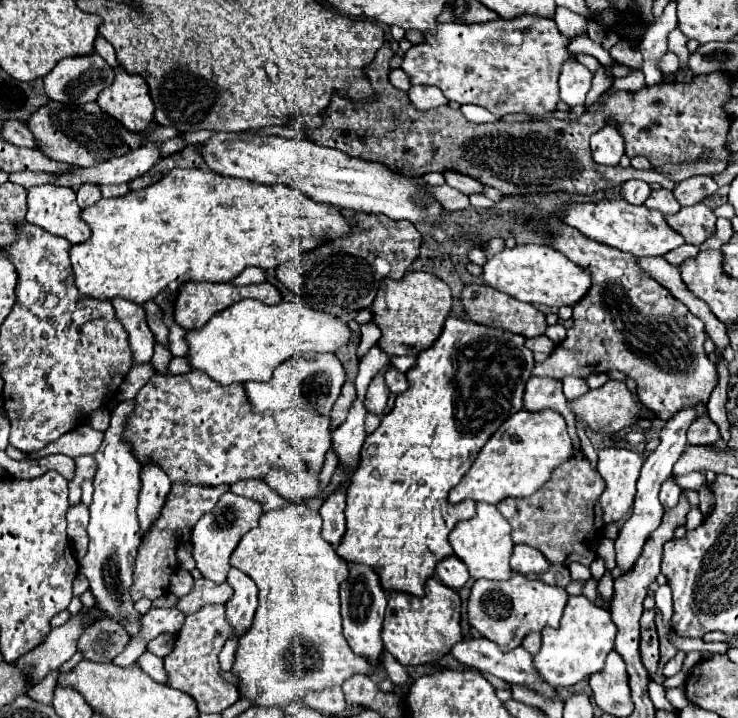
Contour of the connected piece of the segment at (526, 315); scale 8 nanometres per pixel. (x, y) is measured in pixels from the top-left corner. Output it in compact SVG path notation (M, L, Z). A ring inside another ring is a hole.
M478 284L466 286L460 298L462 298L464 310L468 312L468 318L474 320L474 322L480 322L480 324L486 324L486 326L496 326L496 328L506 328L510 332L524 334L526 338L540 336L548 328L546 314L540 312L536 306L520 302L520 300L514 300L512 296L506 296L506 294L494 290L494 288L486 286L486 284L482 284L482 286L478 286Z

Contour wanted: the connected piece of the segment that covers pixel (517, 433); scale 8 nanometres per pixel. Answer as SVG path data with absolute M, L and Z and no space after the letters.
M522 408L510 416L510 420L506 420L498 432L494 432L490 442L478 454L470 472L466 472L464 480L452 488L450 502L472 498L474 502L498 504L508 496L530 496L548 482L552 470L566 462L572 452L572 440L562 414L554 410L528 412Z

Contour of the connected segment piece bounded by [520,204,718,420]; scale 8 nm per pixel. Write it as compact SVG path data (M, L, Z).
M522 204L520 212L524 214L524 222L530 230L540 234L548 246L556 248L558 252L566 254L574 264L590 270L592 274L592 286L586 292L586 296L574 304L574 326L568 330L568 336L564 342L560 342L554 352L540 364L534 366L534 376L550 376L556 380L562 380L566 376L578 376L588 378L592 374L600 372L612 372L620 370L628 378L632 378L638 386L638 398L642 404L646 404L654 414L662 420L668 420L674 416L674 412L686 408L688 404L694 404L694 400L708 400L712 388L716 386L716 366L708 360L702 344L706 340L704 324L680 302L676 300L664 286L660 286L656 280L652 280L648 274L644 274L638 264L636 256L630 256L626 252L620 252L616 248L610 248L602 242L596 242L576 228L570 228L568 224L560 222L554 214L542 214L542 210L534 204Z

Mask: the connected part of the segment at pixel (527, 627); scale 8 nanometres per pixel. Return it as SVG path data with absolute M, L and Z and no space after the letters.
M512 574L508 580L476 580L468 598L468 620L482 636L500 646L502 652L518 648L526 634L540 632L544 626L558 626L568 594L564 588L548 586L542 580L528 580L522 574Z

